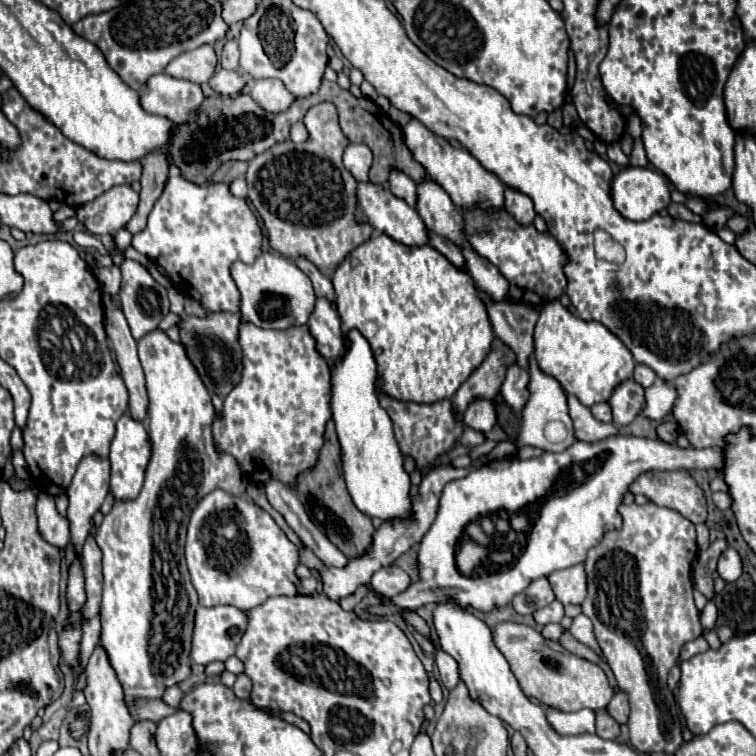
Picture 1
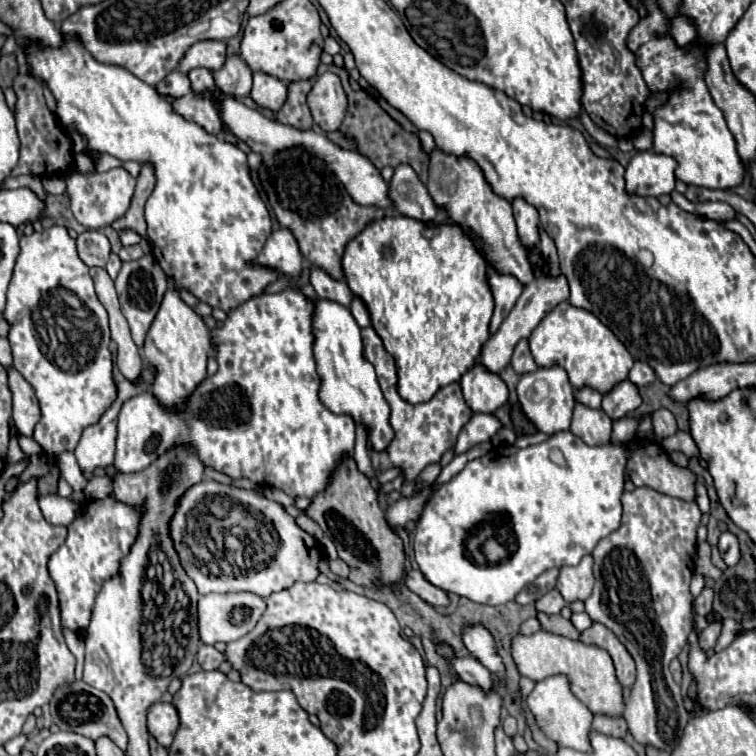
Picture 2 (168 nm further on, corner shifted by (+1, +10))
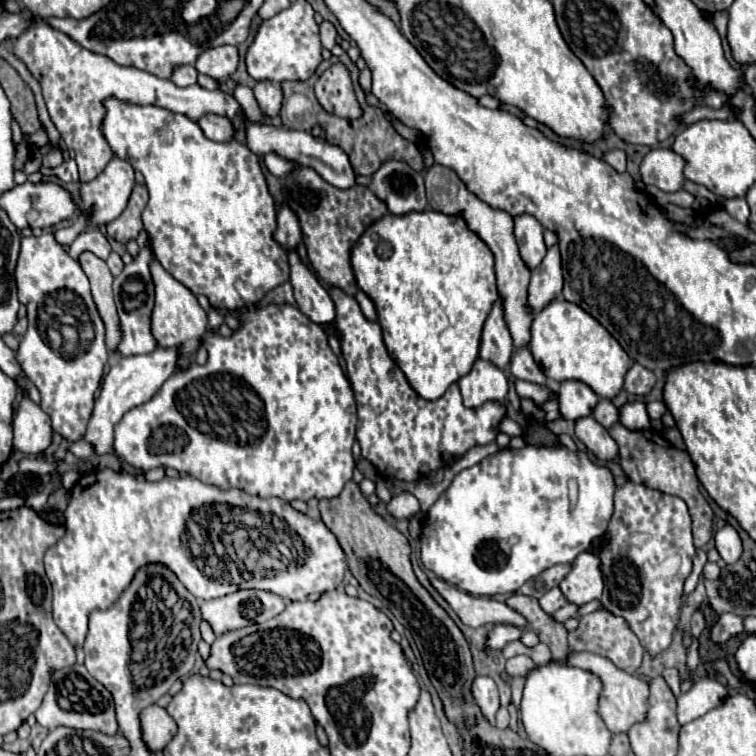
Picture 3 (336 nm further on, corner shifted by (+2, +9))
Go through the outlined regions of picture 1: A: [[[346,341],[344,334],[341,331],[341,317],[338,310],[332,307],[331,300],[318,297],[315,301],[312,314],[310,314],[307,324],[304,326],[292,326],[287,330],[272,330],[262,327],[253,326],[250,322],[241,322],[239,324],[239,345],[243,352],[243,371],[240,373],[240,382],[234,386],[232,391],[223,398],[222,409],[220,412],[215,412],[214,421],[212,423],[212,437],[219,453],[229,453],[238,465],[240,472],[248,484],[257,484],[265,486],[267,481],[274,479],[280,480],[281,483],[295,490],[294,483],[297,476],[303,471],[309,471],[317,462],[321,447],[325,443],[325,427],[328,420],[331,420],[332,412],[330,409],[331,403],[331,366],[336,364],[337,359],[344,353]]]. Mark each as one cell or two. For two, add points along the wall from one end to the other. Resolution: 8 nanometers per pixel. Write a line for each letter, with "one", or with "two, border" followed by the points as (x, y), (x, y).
A: two, border (307, 323), (307, 327), (315, 340), (316, 349), (330, 366)

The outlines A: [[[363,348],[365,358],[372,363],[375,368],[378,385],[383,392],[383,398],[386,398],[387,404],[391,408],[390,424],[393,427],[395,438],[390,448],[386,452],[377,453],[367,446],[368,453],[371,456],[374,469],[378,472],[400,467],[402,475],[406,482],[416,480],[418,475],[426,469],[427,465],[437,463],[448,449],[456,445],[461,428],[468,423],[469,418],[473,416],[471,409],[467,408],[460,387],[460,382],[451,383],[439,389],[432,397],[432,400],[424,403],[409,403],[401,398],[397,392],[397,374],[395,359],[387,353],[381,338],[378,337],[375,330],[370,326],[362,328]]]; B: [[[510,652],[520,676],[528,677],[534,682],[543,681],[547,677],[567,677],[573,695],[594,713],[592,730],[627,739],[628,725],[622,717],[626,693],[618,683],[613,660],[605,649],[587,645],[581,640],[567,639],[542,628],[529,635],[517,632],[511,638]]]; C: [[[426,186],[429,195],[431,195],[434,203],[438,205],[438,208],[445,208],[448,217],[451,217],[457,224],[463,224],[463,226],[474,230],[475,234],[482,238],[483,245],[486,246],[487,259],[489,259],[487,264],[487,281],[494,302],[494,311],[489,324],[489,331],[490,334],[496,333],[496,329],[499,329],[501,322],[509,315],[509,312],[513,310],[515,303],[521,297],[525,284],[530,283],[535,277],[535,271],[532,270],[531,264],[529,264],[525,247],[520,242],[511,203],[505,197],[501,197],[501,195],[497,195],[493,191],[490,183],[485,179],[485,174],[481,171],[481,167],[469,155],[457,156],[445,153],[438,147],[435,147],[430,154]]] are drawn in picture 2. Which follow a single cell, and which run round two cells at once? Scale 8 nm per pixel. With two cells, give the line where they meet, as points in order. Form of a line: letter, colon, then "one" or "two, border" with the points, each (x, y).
A: one
B: two, border (594, 714), (601, 713), (610, 716), (621, 716)
C: two, border (489, 260), (498, 270), (511, 274), (524, 284)

